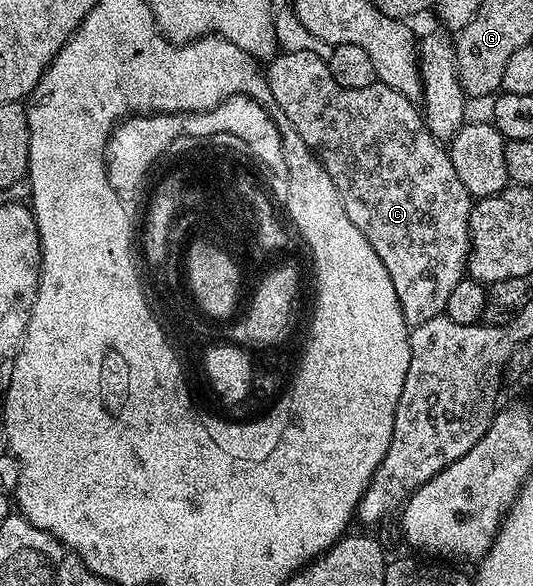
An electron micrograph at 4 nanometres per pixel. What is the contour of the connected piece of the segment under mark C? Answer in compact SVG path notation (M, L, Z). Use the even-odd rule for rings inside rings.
M286 51L283 55L278 53L269 60L269 63L270 68L267 66L264 74L274 98L273 106L284 109L284 117L288 117L288 121L292 121L292 129L296 129L296 133L300 133L304 145L308 145L308 149L318 158L318 162L322 164L328 177L332 177L332 185L336 185L336 193L340 193L344 213L348 213L352 225L356 225L356 229L360 229L360 233L364 233L368 245L372 245L372 249L376 249L376 257L380 257L380 261L384 261L384 269L388 269L388 277L392 277L392 289L396 289L396 297L400 301L400 309L404 313L406 324L411 328L416 328L424 325L424 321L432 321L432 317L443 314L452 289L456 289L456 285L468 271L466 259L470 255L472 197L468 193L468 189L464 189L460 177L456 177L456 169L452 169L449 150L427 129L423 112L419 108L417 111L414 108L417 106L400 93L396 93L396 89L388 89L388 85L380 82L368 85L364 89L344 89L340 85L336 85L330 72L329 62L323 56L321 59L314 51Z

